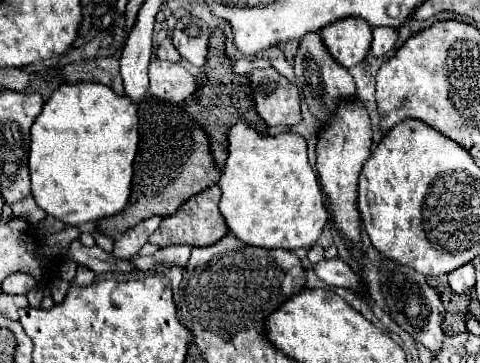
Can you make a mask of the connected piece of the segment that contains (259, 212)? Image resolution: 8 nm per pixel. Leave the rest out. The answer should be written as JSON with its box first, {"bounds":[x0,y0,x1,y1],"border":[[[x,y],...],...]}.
{"bounds":[218,122,328,252],"border":[[[244,122],[234,124],[228,134],[228,158],[218,186],[222,190],[220,212],[226,220],[228,232],[248,246],[268,250],[284,248],[292,252],[298,248],[310,248],[316,244],[318,236],[322,234],[322,228],[328,222],[324,196],[320,192],[316,174],[308,162],[306,140],[300,134],[284,132],[278,136],[260,136]]]}

